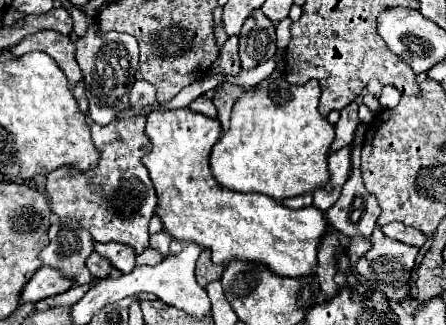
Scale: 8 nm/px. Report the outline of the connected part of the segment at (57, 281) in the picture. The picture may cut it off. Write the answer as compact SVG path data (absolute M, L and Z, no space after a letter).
M43 266L35 272L31 282L27 282L27 286L23 288L23 302L39 302L47 296L67 292L71 286L73 286L73 280L67 278L61 270Z

